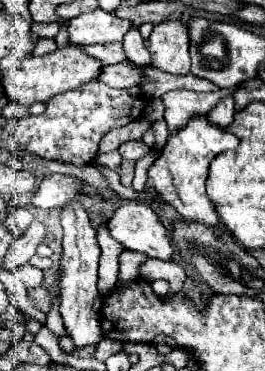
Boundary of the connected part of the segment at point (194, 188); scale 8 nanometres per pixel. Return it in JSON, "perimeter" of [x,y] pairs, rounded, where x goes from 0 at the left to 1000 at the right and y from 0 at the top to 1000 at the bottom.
{"perimeter":[[[774,307],[728,313],[706,323],[691,345],[675,345],[660,361],[638,361],[623,399],[608,404],[600,426],[570,442],[555,464],[555,507],[577,507],[600,518],[615,544],[638,544],[668,561],[668,571],[721,598],[766,598],[796,615],[819,609],[819,582],[796,534],[781,534],[774,491],[789,474],[789,442],[796,431],[849,410],[902,394],[902,372],[887,361],[857,356],[826,334],[804,334]]]}

